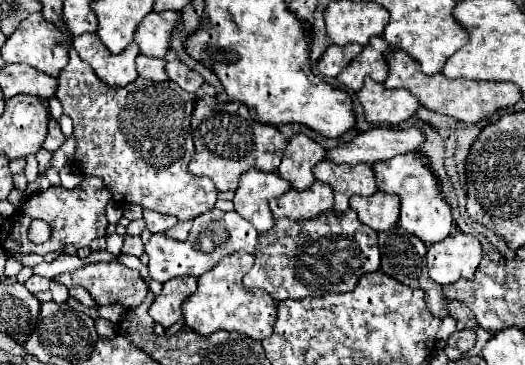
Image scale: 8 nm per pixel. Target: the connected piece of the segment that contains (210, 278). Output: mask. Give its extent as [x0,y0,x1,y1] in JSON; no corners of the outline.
[182,251,278,341]

